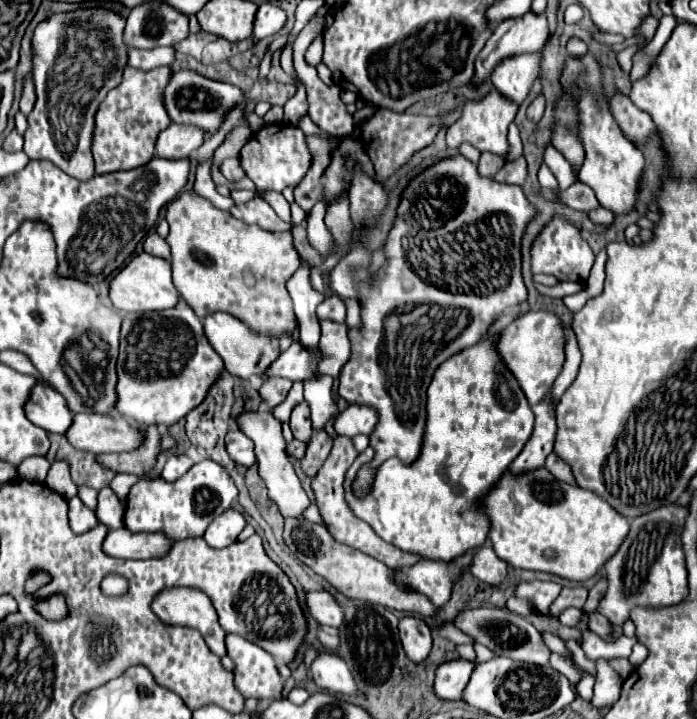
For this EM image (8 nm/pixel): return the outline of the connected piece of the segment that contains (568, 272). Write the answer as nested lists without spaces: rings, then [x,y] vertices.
[[[558,215],[552,217],[552,221],[536,235],[536,239],[530,247],[530,255],[532,255],[532,263],[530,263],[532,275],[548,273],[548,275],[554,275],[558,281],[582,283],[588,279],[590,269],[594,265],[594,253],[592,253],[590,245],[582,239],[580,229]]]

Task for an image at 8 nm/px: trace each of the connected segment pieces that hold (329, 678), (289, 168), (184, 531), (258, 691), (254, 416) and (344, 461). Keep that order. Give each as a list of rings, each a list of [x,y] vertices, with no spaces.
[[[320,651],[310,665],[310,673],[314,683],[320,689],[326,689],[330,693],[358,695],[358,689],[352,679],[352,673],[348,671],[348,665],[334,651]]]
[[[264,125],[260,131],[252,133],[248,143],[240,151],[240,163],[246,175],[256,183],[258,189],[284,191],[286,187],[296,187],[308,171],[310,153],[304,135],[292,125]]]
[[[204,459],[196,463],[174,483],[158,479],[140,479],[128,493],[124,525],[132,533],[164,533],[168,539],[178,541],[186,537],[202,537],[214,517],[232,507],[238,489],[224,467]]]
[[[230,635],[228,655],[234,659],[236,669],[236,687],[244,697],[256,699],[280,699],[282,697],[282,679],[276,671],[274,657],[268,655],[256,643]]]
[[[246,411],[236,417],[238,429],[248,435],[256,445],[256,459],[258,459],[258,473],[266,481],[270,499],[280,507],[280,513],[284,517],[302,517],[302,511],[310,505],[310,499],[306,491],[300,485],[300,479],[294,473],[294,465],[290,463],[290,457],[286,453],[286,441],[282,437],[280,421],[268,411]]]
[[[336,437],[336,439],[334,439],[334,447],[332,447],[328,459],[322,463],[322,467],[318,469],[316,477],[312,479],[312,489],[314,489],[314,495],[316,495],[316,505],[318,505],[318,509],[320,509],[320,517],[322,517],[324,525],[326,525],[326,529],[330,531],[330,535],[332,535],[338,543],[348,545],[348,547],[352,547],[352,549],[356,549],[356,551],[366,553],[366,555],[370,555],[370,557],[382,561],[382,563],[384,563],[386,567],[390,567],[390,569],[416,563],[416,561],[420,559],[420,555],[416,555],[416,553],[404,553],[402,549],[398,549],[398,547],[394,547],[394,545],[382,541],[367,523],[364,523],[361,519],[356,519],[356,517],[352,515],[350,507],[346,505],[342,483],[344,483],[344,473],[348,471],[348,467],[350,467],[352,461],[356,459],[356,455],[358,455],[358,451],[354,449],[350,437]]]

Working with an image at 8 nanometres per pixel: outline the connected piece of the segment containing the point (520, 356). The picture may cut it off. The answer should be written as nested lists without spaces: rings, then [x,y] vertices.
[[[528,311],[516,317],[496,337],[496,351],[512,371],[530,405],[536,405],[550,391],[564,365],[564,331],[560,319],[548,311]]]

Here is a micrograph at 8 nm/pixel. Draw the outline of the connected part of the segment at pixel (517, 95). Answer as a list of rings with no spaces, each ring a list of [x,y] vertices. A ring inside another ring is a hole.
[[[538,53],[504,59],[492,73],[492,85],[506,99],[512,99],[512,103],[522,105],[538,75],[538,61]]]

